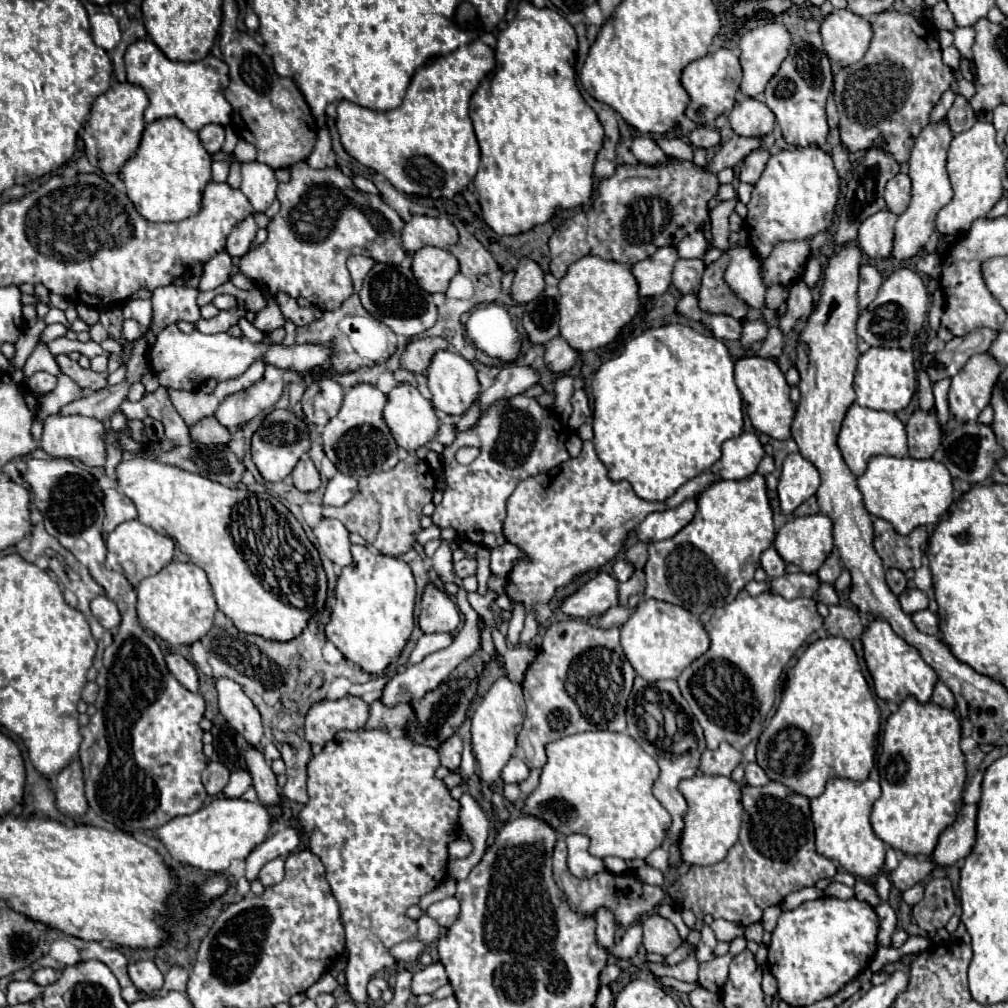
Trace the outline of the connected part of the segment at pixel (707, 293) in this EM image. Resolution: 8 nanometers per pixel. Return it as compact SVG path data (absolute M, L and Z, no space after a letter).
M722 256L718 262L706 268L702 278L702 288L698 292L700 308L714 314L730 314L736 320L742 320L746 316L748 306L726 286L724 282L726 264L728 264L728 258Z

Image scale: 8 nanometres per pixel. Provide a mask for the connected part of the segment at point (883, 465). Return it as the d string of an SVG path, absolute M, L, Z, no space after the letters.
M872 456L868 468L858 476L858 488L864 496L864 508L870 516L882 518L898 530L898 534L910 534L916 526L938 524L938 520L948 512L954 502L952 478L946 466L936 460L914 460L892 458L892 456Z

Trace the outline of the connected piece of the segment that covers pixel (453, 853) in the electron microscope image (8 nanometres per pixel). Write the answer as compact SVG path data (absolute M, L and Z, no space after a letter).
M454 838L448 844L448 860L456 860L456 858L466 858L472 852L472 844L464 842L460 838Z

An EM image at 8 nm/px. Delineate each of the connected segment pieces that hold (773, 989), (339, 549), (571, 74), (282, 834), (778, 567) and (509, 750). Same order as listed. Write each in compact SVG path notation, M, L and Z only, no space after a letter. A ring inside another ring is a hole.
M769 970L762 973L762 990L766 996L773 997L778 992L777 981Z
M322 518L318 526L312 528L322 552L340 568L352 564L352 554L350 554L350 540L348 540L348 530L342 522L332 520L332 518Z
M520 2L518 10L516 10L516 18L508 24L506 30L500 32L498 42L496 42L496 66L494 72L488 80L488 84L480 84L476 88L476 92L470 98L470 118L474 124L474 132L480 144L480 166L474 178L474 186L476 186L476 194L482 206L482 214L484 214L484 222L500 236L504 234L520 234L526 232L538 224L548 222L548 218L558 210L558 208L576 208L582 206L590 200L592 194L592 166L596 160L598 150L602 148L602 138L604 138L604 128L596 116L596 112L584 102L578 86L576 86L576 70L574 70L574 62L576 62L576 50L578 50L578 40L576 40L576 32L570 26L570 22L560 16L556 10L550 8L536 8L532 2Z
M284 808L284 813L278 822L274 822L270 829L270 835L266 838L266 842L258 844L250 856L246 858L246 878L248 882L258 878L260 868L274 860L274 858L284 858L290 852L294 852L300 846L300 836L298 830L290 828L288 819L291 818L290 810ZM284 828L284 830L282 830Z
M770 546L766 552L762 552L760 566L762 566L764 572L768 574L768 578L778 578L778 576L782 576L782 574L784 574L784 568L786 568L784 560L778 556L776 548L772 548L772 546Z
M500 676L492 688L486 692L482 704L472 714L472 752L478 764L480 782L488 788L492 788L500 780L500 772L514 754L516 748L516 736L524 722L524 694L522 686L518 682L512 682L508 676Z

